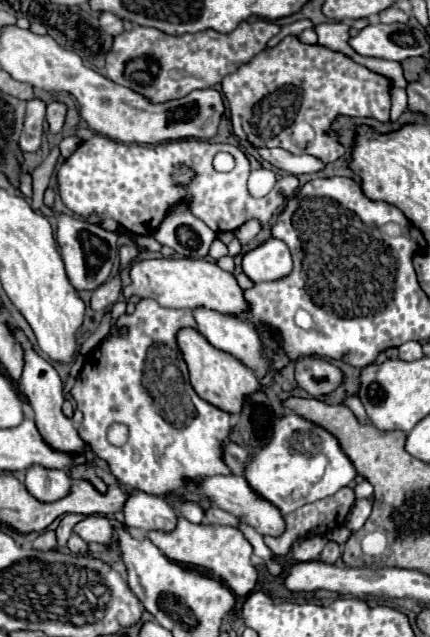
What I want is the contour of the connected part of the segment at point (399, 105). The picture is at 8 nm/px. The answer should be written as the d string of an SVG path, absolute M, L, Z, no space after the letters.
M390 88L390 98L392 98L392 114L390 120L398 120L398 116L406 110L406 90L404 88Z

